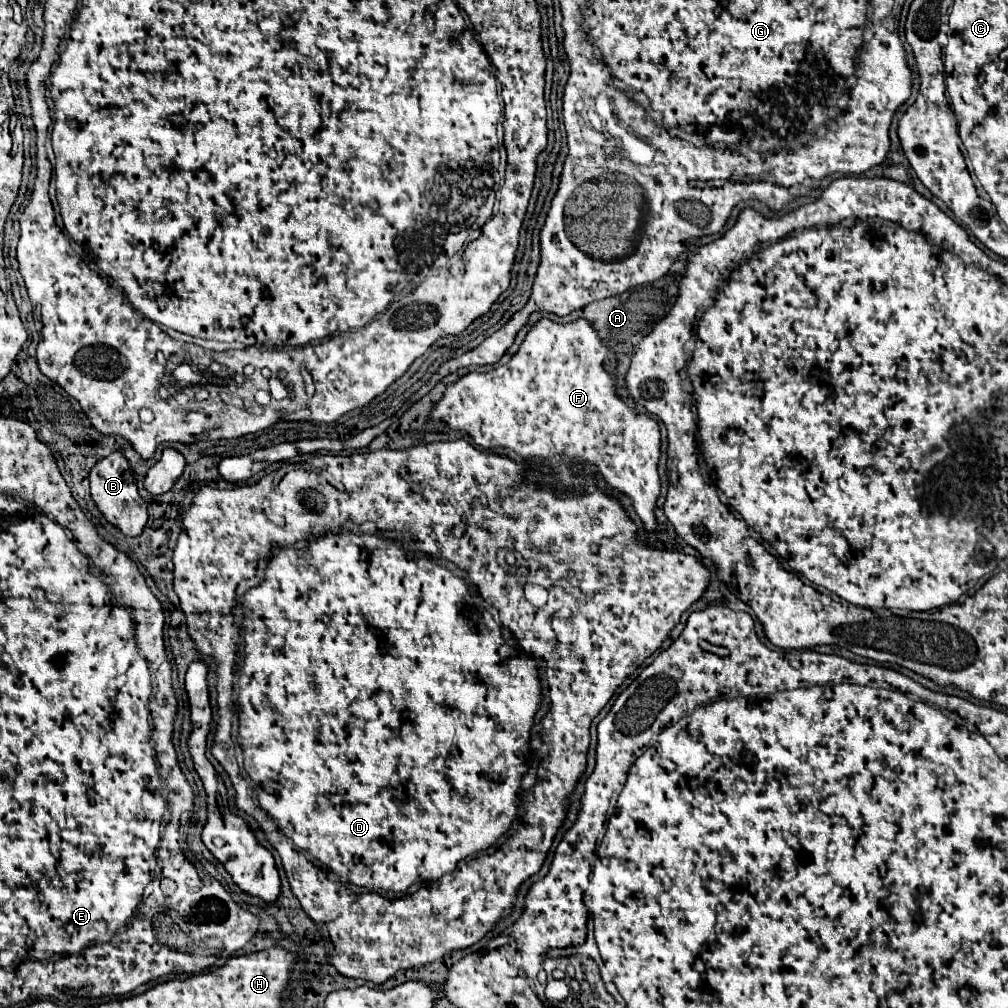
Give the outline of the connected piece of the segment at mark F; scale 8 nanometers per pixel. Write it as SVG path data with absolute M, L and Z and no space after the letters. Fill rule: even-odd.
M541 318L527 334L519 352L507 364L485 374L471 372L447 386L445 396L433 408L431 418L437 416L439 420L445 420L449 428L467 432L473 442L485 450L507 448L515 450L523 458L567 454L595 464L597 472L611 488L621 490L633 500L645 530L651 534L657 528L653 508L661 490L657 474L657 462L661 456L659 426L647 414L631 412L619 396L615 396L615 382L609 382L609 354L613 356L613 350L599 342L597 332L585 320L575 320L563 326L549 318ZM531 382L537 386L531 388Z

